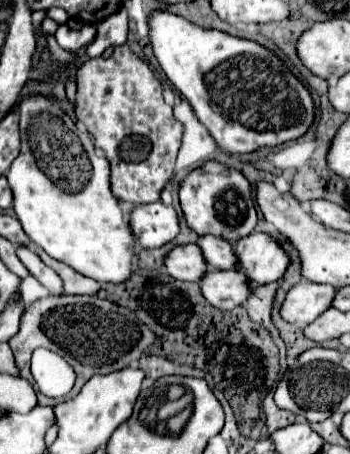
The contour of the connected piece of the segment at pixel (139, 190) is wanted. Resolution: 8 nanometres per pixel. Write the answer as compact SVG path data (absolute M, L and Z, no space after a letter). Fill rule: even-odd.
M120 45L104 59L86 61L76 75L76 119L86 125L112 167L112 193L120 201L154 203L174 173L182 141L182 123L162 97L162 83L128 45Z

